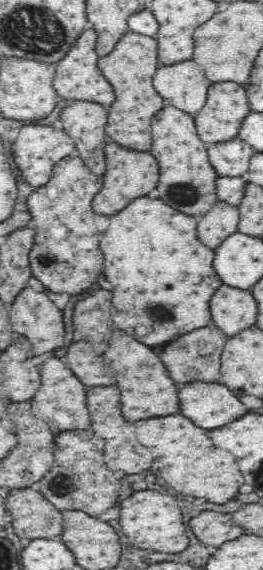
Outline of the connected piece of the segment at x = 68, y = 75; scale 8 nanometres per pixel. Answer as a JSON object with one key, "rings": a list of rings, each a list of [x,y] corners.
{"rings":[[[84,30],[84,34],[78,38],[76,46],[66,54],[64,60],[55,63],[56,76],[54,78],[54,88],[59,96],[64,98],[78,98],[82,100],[96,100],[102,104],[112,104],[114,102],[114,90],[112,86],[104,80],[98,68],[98,54],[96,54],[96,30]]]}

